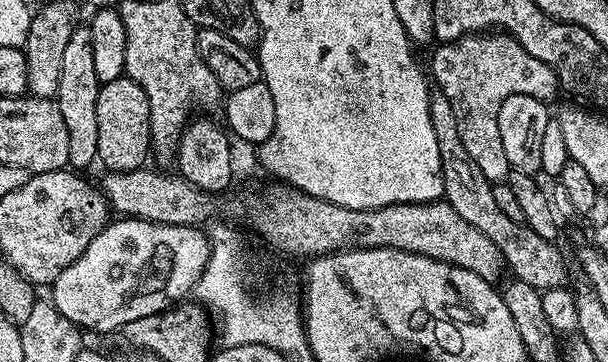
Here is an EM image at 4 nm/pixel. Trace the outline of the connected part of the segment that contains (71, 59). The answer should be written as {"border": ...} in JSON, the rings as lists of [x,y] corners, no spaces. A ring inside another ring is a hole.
{"border":[[[79,25],[68,37],[68,45],[64,48],[60,89],[56,96],[60,117],[64,117],[64,125],[68,128],[68,164],[74,169],[95,166],[98,157],[96,97],[99,86],[92,54],[92,33],[89,26]]]}

